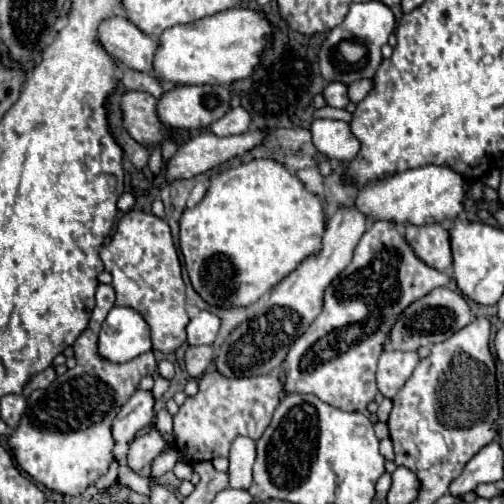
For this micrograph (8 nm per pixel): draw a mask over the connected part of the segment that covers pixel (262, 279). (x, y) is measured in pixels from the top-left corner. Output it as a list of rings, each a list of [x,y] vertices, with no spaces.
[[[252,160],[238,168],[230,168],[218,174],[210,182],[204,200],[194,208],[186,208],[180,218],[180,250],[186,260],[192,288],[210,306],[222,310],[248,308],[302,262],[320,252],[326,222],[324,200],[310,192],[284,164],[276,160]]]

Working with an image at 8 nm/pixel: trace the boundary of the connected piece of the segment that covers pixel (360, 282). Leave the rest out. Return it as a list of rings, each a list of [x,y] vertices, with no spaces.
[[[374,220],[372,226],[362,234],[352,262],[346,266],[336,280],[326,288],[322,300],[322,312],[310,324],[310,328],[292,344],[286,360],[278,368],[278,376],[284,382],[284,394],[310,394],[314,392],[322,402],[344,410],[344,412],[366,412],[366,406],[374,400],[376,388],[376,362],[384,352],[384,342],[390,340],[390,332],[398,316],[416,300],[424,298],[428,292],[446,286],[452,280],[450,274],[440,272],[424,264],[406,238],[402,236],[398,224],[388,220]]]

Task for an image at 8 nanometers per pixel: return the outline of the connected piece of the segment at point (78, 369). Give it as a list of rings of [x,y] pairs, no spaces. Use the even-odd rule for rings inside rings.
[[[100,284],[90,324],[74,342],[76,366],[58,376],[52,388],[34,390],[28,396],[26,414],[14,436],[10,436],[10,448],[22,470],[60,494],[78,496],[108,472],[114,450],[112,422],[118,410],[136,392],[140,378],[156,370],[154,352],[144,352],[126,364],[114,364],[100,356],[98,332],[114,304],[114,288],[110,284]]]

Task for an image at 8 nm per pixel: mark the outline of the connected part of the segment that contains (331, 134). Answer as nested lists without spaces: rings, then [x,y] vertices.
[[[318,118],[312,122],[310,132],[316,148],[328,158],[350,162],[360,152],[360,140],[352,134],[348,122]]]

